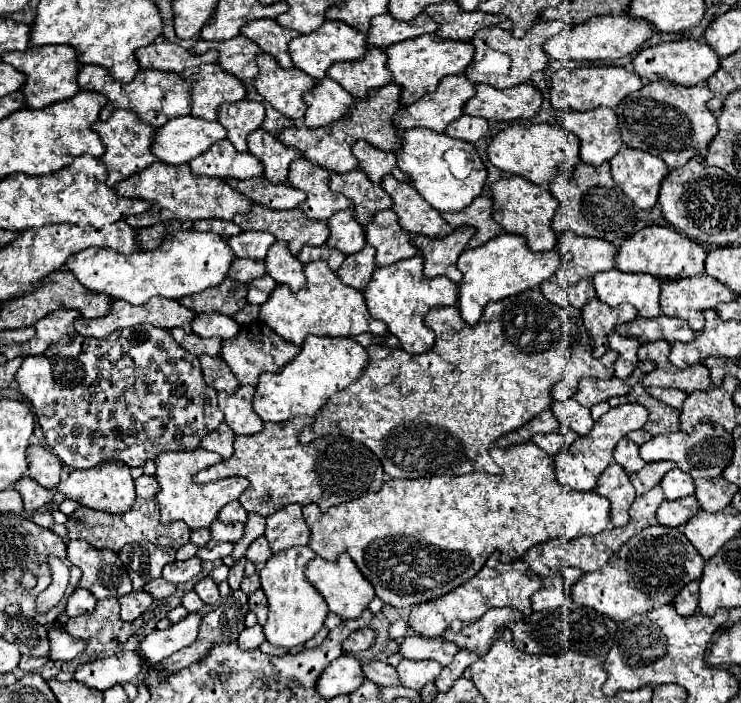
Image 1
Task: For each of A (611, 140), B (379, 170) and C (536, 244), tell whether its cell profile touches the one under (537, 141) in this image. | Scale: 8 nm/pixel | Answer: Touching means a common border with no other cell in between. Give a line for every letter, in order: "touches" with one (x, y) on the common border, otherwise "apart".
A: touches (575, 136)
B: apart
C: touches (527, 179)

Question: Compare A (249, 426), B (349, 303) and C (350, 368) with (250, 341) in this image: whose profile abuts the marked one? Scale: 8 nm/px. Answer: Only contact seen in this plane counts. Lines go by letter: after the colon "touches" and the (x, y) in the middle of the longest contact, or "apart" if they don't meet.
A: touches (248, 384)
B: touches (277, 334)
C: touches (279, 369)

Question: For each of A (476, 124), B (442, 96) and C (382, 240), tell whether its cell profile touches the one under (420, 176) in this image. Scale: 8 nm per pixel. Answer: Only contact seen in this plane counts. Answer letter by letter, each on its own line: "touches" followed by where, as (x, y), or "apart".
A: touches (457, 138)
B: touches (422, 127)
C: apart

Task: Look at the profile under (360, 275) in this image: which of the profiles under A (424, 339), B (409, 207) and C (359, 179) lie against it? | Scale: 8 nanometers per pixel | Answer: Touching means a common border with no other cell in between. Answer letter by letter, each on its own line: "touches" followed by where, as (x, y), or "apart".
A: touches (370, 278)
B: apart
C: apart

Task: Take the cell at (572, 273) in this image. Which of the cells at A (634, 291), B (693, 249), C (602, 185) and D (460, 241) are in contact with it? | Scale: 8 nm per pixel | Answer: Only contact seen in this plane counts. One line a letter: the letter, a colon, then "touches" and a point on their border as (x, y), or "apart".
A: touches (601, 271)
B: touches (614, 256)
C: touches (596, 237)
D: apart

